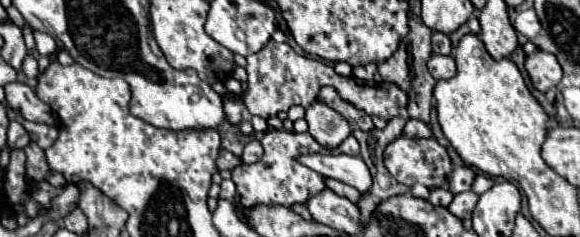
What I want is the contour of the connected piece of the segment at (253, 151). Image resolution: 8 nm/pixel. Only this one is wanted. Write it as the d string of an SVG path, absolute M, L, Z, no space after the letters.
M249 141L243 149L243 155L241 155L241 161L243 163L255 163L263 157L263 147L259 141Z

